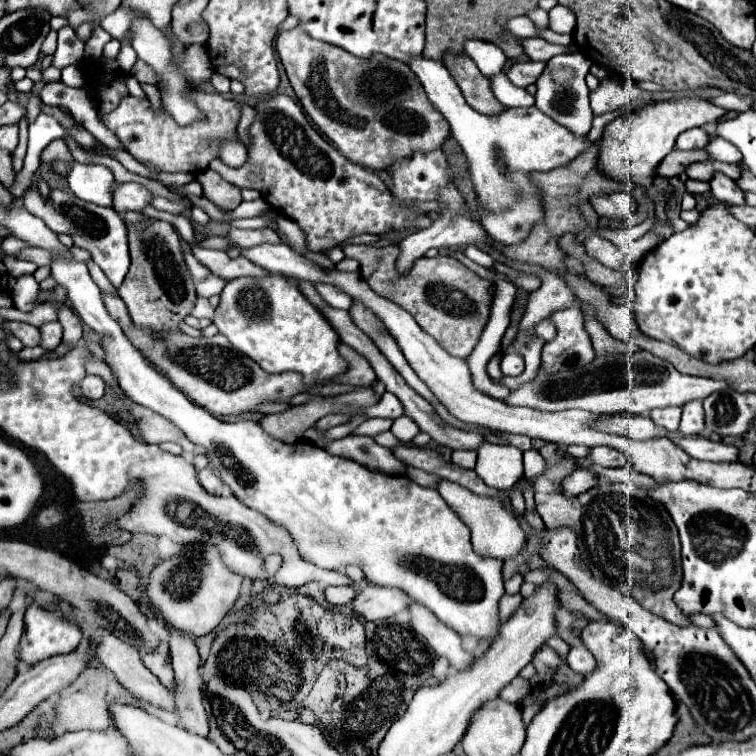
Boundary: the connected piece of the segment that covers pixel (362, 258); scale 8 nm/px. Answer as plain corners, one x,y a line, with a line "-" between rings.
351,244
345,246
343,252
347,258
353,258
361,264
361,276
367,280
373,292
407,310
415,318
415,322
425,332
429,332
451,356
465,360
473,352
491,314
493,294
491,282
487,278
471,272
451,256
423,256
415,260
411,272
399,276
395,270
397,246
373,248

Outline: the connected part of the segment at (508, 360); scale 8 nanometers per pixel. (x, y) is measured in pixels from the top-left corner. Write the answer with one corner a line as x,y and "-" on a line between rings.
507,352
501,358
501,372
505,376
519,376
523,372
523,356
517,352

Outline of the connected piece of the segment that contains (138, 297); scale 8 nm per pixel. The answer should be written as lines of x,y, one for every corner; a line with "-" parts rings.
127,212
125,224
129,228
129,252
131,268
119,288
119,296
127,304
133,324
141,330
149,330
153,336
179,330
179,322
195,308
193,278
183,262
179,234
169,222
145,218
139,212

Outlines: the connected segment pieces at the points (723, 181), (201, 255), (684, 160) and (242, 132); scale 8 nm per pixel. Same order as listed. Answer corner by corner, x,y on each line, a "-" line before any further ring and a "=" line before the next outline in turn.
715,174
709,182
711,186
711,194
717,200
723,200
727,204
743,204
743,190
735,184
735,180
731,180
729,176
723,174
=
191,246
191,252
213,274
217,274
225,280
233,280
233,278
241,278
241,276
253,276
253,278
267,278
269,276
267,270
261,270
257,264
247,260
245,256
237,256
235,260
231,260
227,256
227,252
207,250
207,248
199,248
199,246
=
677,148
671,150
659,164
657,168
657,176
661,178
673,178
685,172
685,168
693,162
705,162
709,160
709,156
703,150
691,150
691,152
679,152
=
239,104
241,110
240,120
237,126
237,132
245,146
249,145
249,126
253,123
255,118
255,110
245,104

